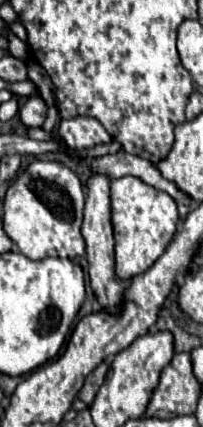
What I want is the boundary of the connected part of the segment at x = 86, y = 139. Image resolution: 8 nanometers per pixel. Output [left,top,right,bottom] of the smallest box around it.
[59,117,111,149]

